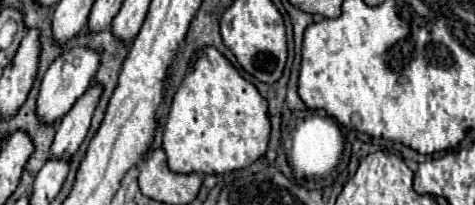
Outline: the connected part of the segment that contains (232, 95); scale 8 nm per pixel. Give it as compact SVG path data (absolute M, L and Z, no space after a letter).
M206 48L194 64L194 72L188 72L182 86L178 88L168 122L164 128L164 152L168 156L168 166L176 174L226 174L240 168L252 166L260 156L264 156L270 142L270 118L268 104L260 96L254 84L244 80L238 70L216 50Z

